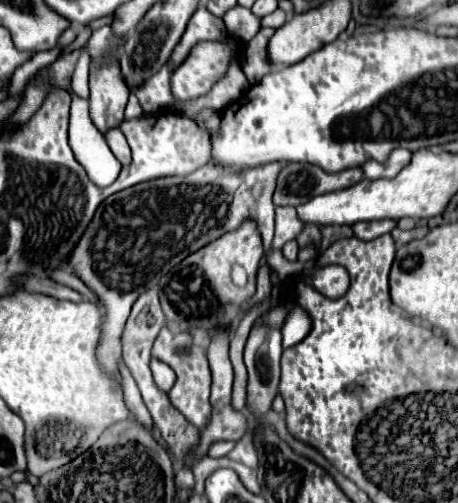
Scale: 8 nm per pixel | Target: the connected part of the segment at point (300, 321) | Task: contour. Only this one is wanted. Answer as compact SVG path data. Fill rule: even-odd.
M292 305L286 313L286 319L282 323L282 346L288 348L298 341L302 341L308 333L310 333L310 327L312 327L312 321L310 321L310 315L298 307L298 305Z

